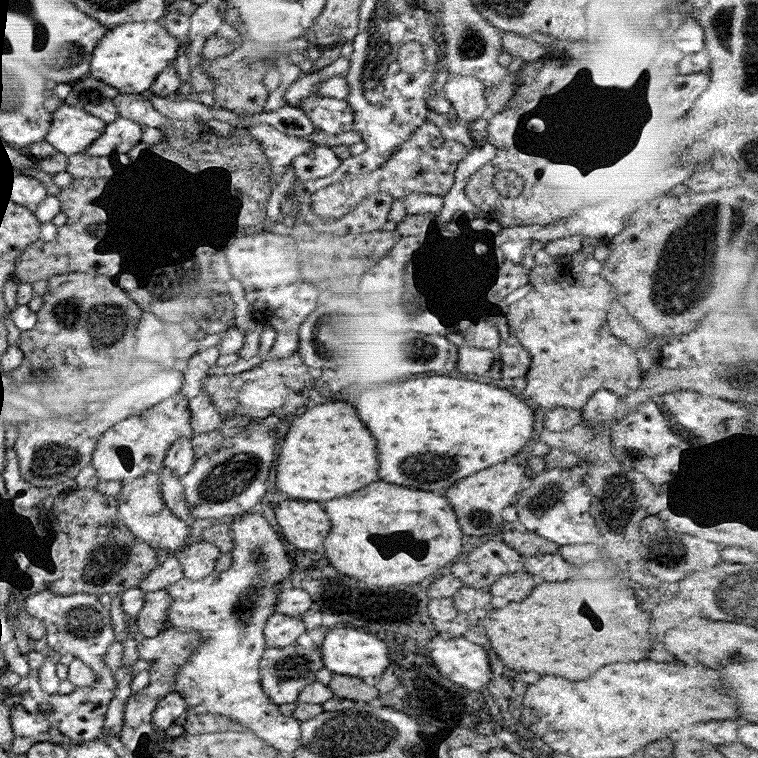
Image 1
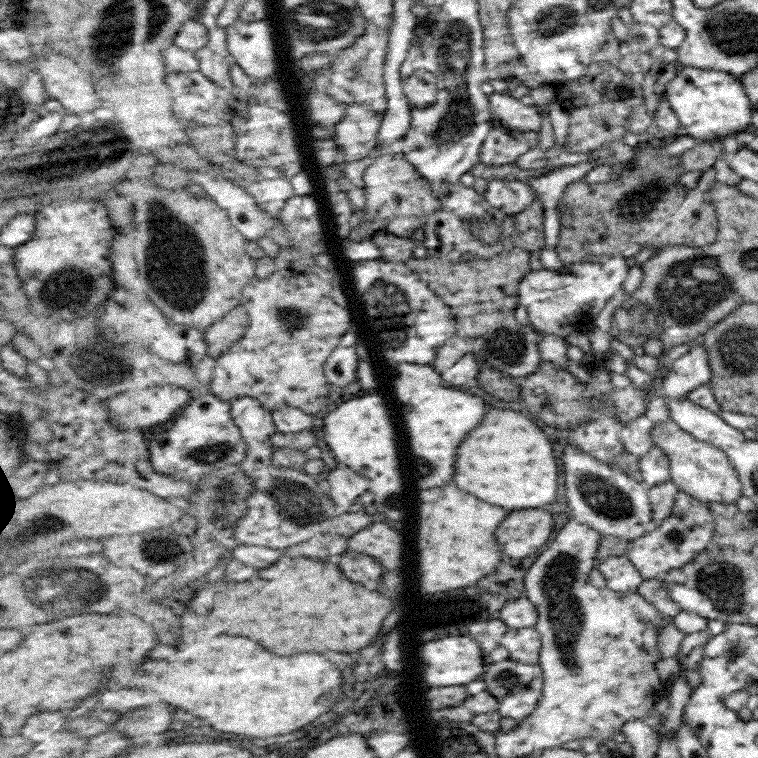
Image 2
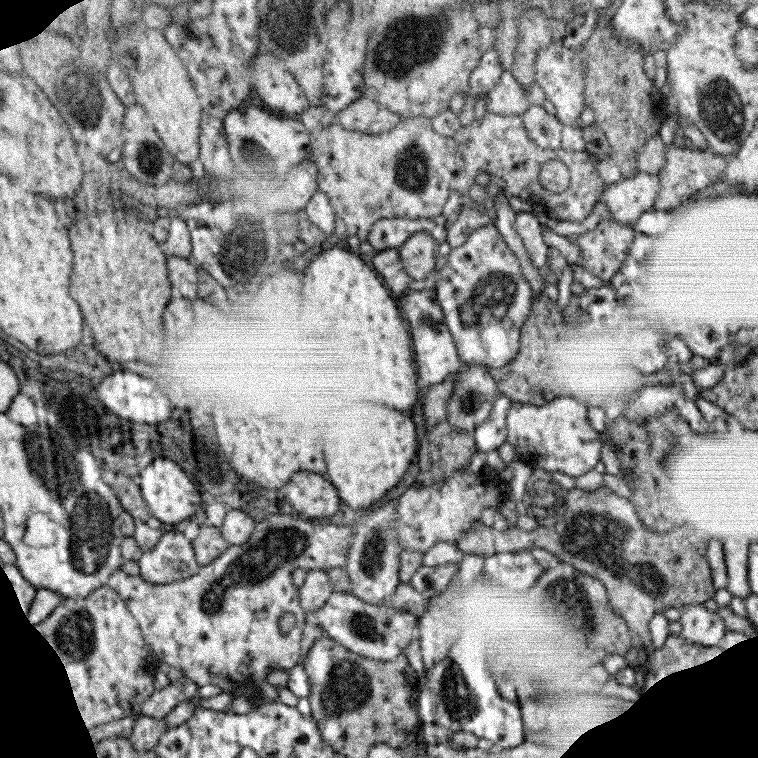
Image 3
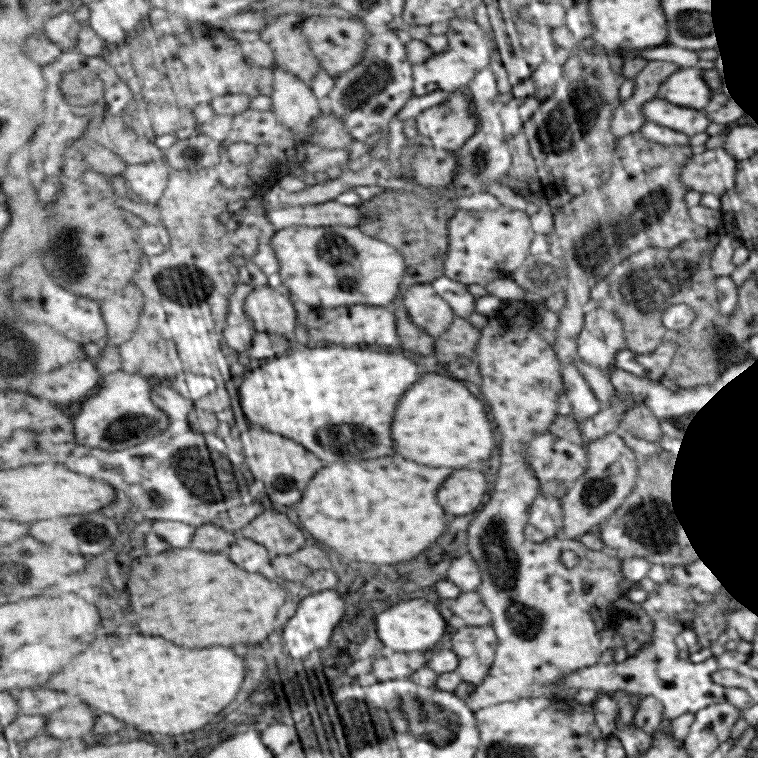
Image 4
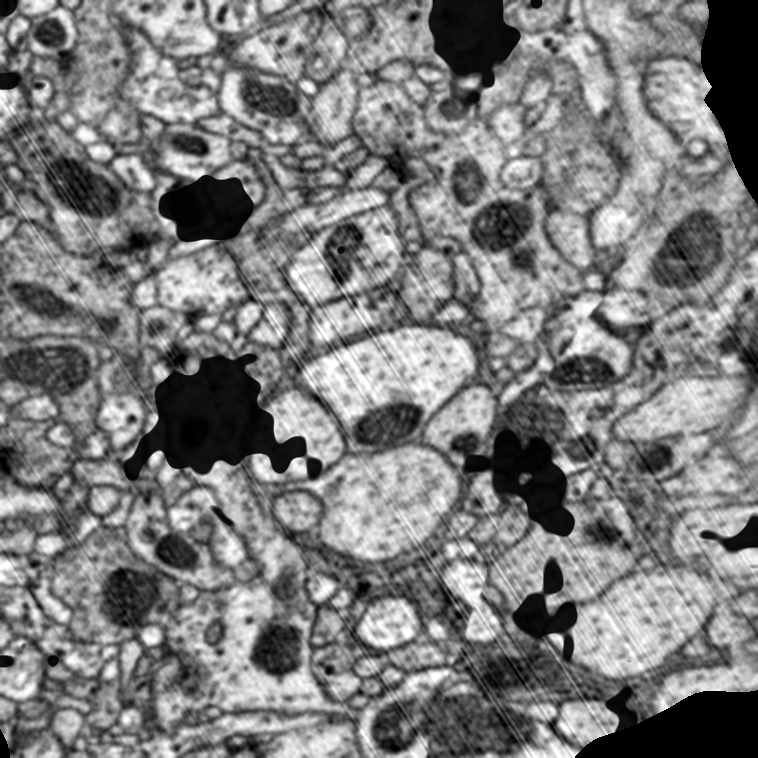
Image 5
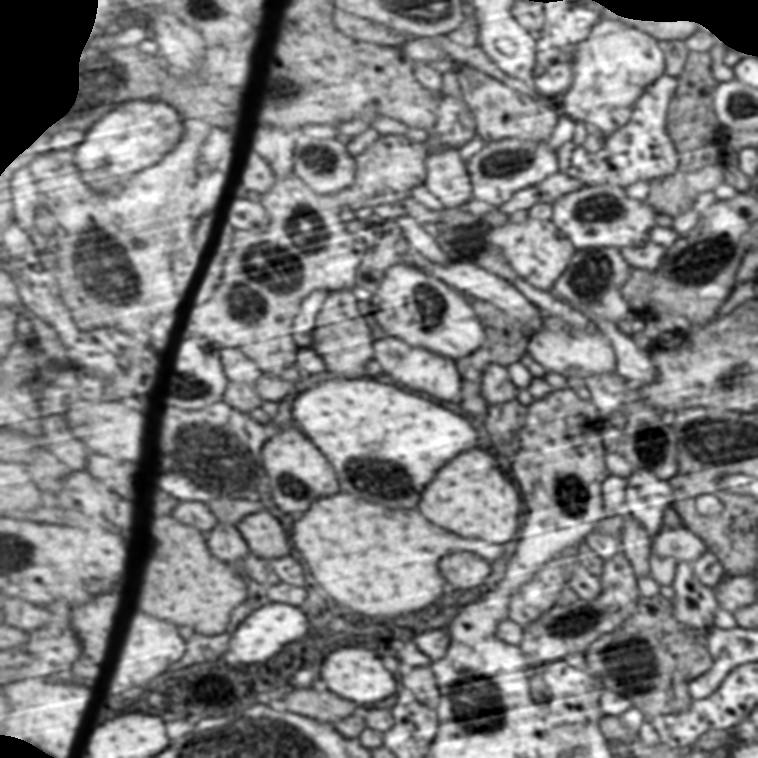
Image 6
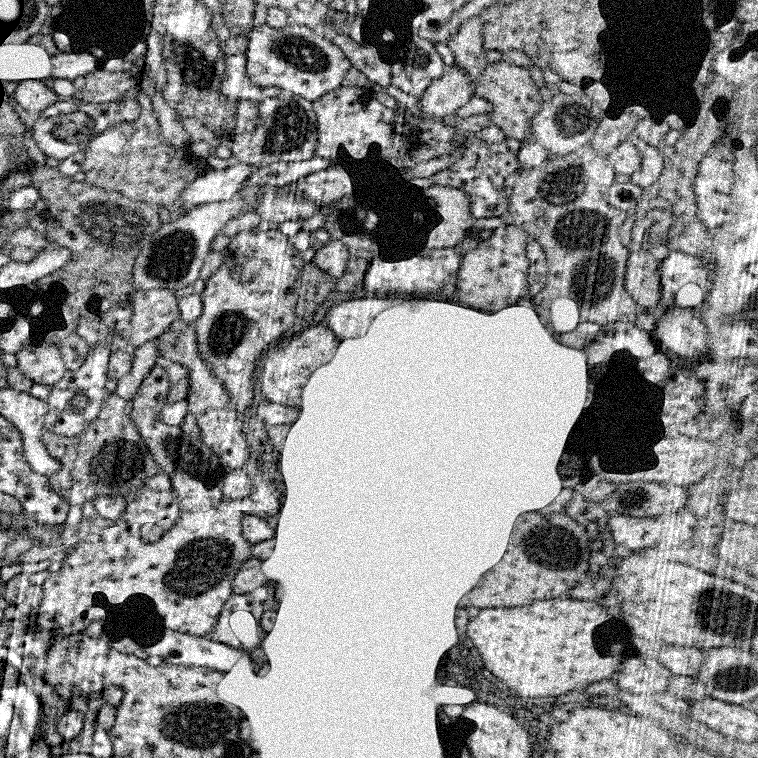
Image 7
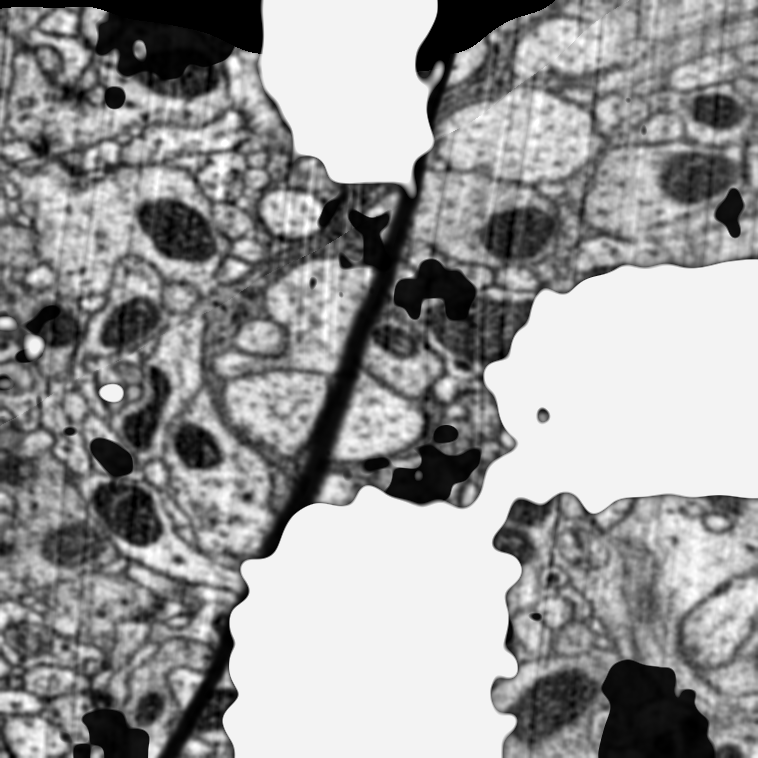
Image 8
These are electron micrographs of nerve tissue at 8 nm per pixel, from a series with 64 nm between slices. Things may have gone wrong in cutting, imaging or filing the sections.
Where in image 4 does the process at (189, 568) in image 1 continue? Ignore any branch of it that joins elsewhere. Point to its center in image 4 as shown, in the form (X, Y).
(546, 513)

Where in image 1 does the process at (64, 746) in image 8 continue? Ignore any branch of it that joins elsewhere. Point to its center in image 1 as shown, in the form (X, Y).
(71, 131)

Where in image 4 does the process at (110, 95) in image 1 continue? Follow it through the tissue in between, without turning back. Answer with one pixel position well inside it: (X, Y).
(629, 117)

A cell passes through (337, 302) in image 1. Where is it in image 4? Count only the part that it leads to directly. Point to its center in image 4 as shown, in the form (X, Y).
(434, 314)

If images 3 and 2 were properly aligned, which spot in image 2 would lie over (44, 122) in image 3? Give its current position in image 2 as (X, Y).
(74, 632)

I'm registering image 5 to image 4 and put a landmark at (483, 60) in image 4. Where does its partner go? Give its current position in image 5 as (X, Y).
(148, 105)

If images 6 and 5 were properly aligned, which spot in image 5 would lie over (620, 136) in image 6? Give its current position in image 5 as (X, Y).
(164, 69)

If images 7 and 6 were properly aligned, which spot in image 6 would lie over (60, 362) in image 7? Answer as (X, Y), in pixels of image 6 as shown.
(720, 586)

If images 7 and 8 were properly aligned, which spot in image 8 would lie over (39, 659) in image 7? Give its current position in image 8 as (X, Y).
(17, 130)

